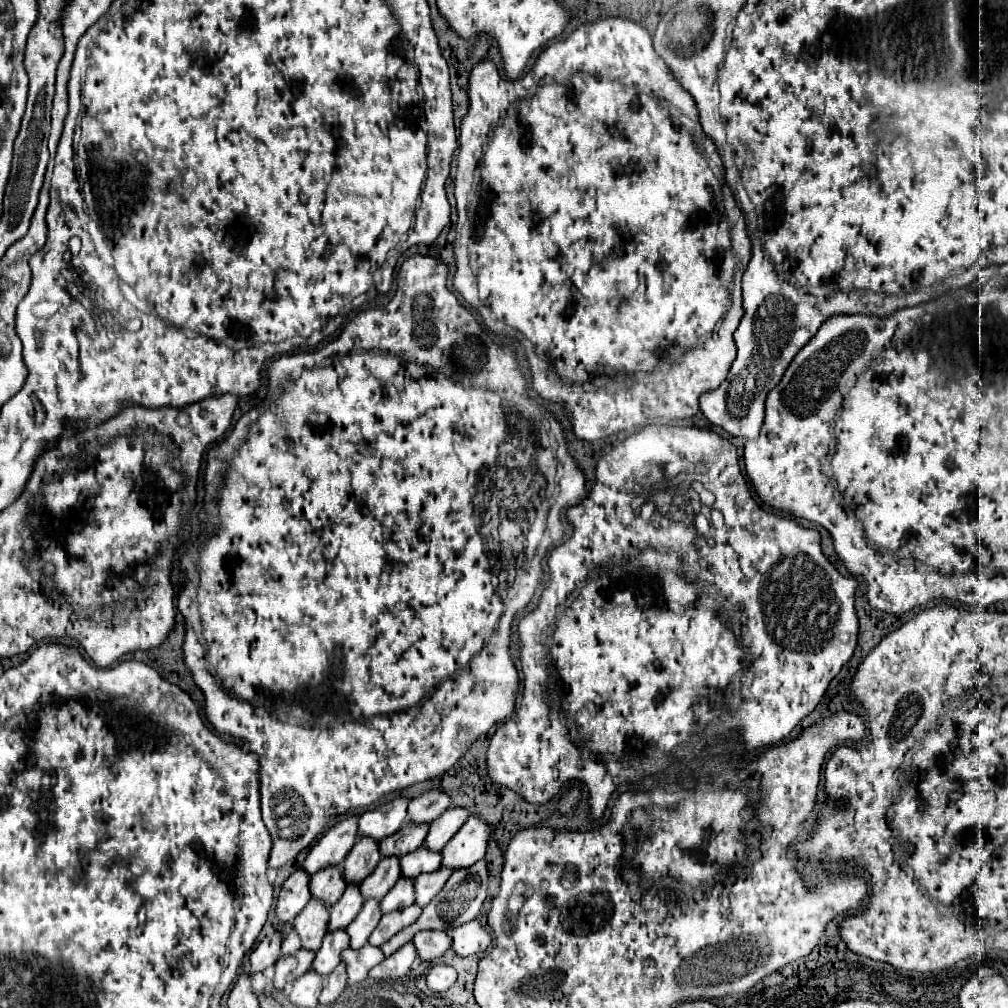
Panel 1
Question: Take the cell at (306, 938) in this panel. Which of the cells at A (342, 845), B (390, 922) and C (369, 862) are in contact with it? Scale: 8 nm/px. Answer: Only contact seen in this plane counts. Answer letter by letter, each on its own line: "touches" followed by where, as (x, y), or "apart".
A: apart
B: apart
C: apart

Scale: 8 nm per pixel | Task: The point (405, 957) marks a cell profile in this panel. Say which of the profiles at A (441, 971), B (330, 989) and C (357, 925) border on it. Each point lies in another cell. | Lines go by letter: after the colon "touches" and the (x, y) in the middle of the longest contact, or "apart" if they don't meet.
A: apart
B: apart
C: apart

